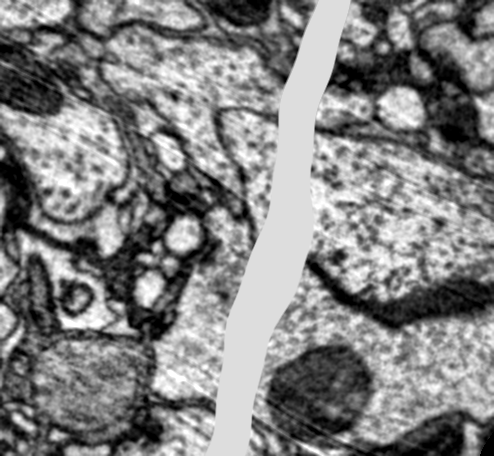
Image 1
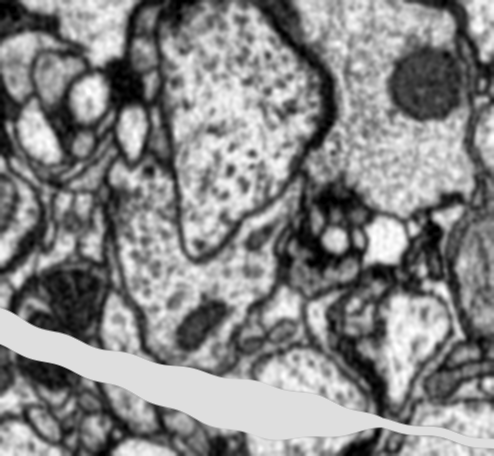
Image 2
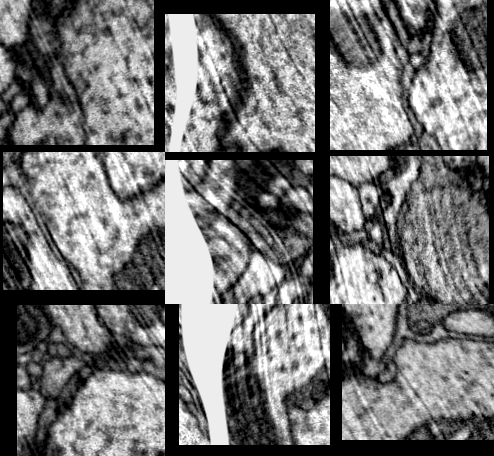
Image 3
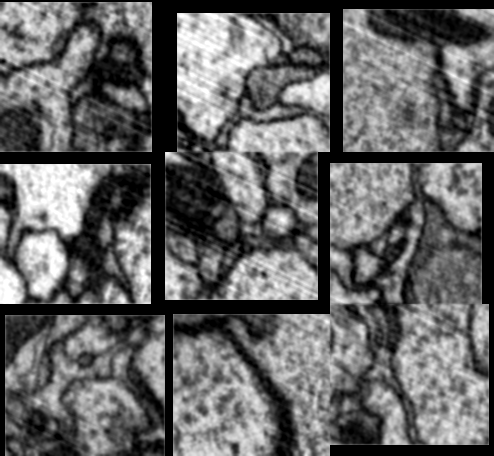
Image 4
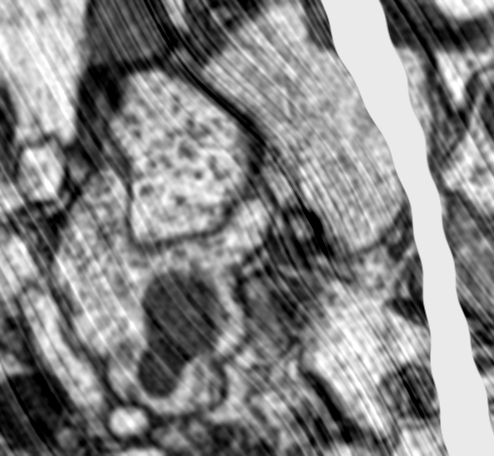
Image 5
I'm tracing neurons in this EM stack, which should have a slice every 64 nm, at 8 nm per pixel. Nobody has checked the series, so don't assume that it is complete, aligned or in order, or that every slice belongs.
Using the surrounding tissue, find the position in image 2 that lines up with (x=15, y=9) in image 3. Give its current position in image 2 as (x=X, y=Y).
(x=117, y=27)

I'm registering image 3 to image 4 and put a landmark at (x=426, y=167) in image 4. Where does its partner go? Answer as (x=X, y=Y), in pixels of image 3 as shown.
(x=413, y=96)

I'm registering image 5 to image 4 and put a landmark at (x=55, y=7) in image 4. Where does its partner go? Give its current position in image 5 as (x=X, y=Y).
(x=223, y=179)

